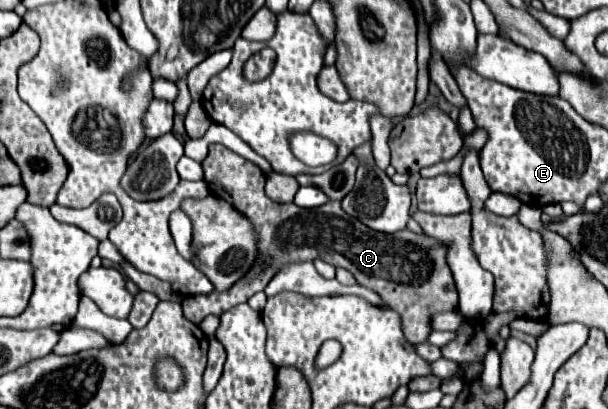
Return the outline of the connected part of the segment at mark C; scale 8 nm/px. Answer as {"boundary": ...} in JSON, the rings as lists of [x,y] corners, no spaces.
{"boundary":[[[209,145],[209,155],[203,161],[203,171],[205,171],[205,183],[209,185],[209,189],[221,195],[225,201],[231,201],[231,205],[243,217],[251,221],[257,233],[257,251],[259,253],[251,269],[237,283],[233,283],[227,291],[185,297],[183,315],[191,323],[199,325],[207,315],[223,315],[231,307],[239,303],[247,303],[249,297],[253,297],[257,291],[263,291],[267,287],[267,283],[273,279],[273,275],[281,267],[291,265],[291,263],[301,263],[301,261],[315,261],[315,259],[321,259],[333,267],[347,269],[357,279],[359,285],[375,291],[381,299],[385,299],[385,303],[401,315],[401,329],[409,343],[425,343],[427,335],[431,333],[429,319],[433,313],[457,309],[457,289],[455,289],[455,281],[451,277],[449,265],[445,263],[445,245],[439,243],[437,239],[427,237],[427,235],[417,235],[409,229],[397,231],[393,235],[373,231],[365,227],[359,219],[353,219],[351,215],[347,215],[341,209],[339,201],[327,201],[325,205],[313,207],[313,209],[301,209],[295,203],[275,203],[265,195],[265,173],[261,173],[261,169],[255,163],[249,163],[247,159],[241,159],[237,153],[229,151],[225,145]]]}

